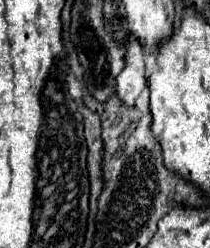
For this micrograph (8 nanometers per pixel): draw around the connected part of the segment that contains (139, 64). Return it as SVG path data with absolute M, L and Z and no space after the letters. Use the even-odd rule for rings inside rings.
M127 34L127 64L123 66L123 72L119 72L117 76L117 94L127 106L133 106L145 84L147 80L145 80L141 44L135 40L135 36Z

